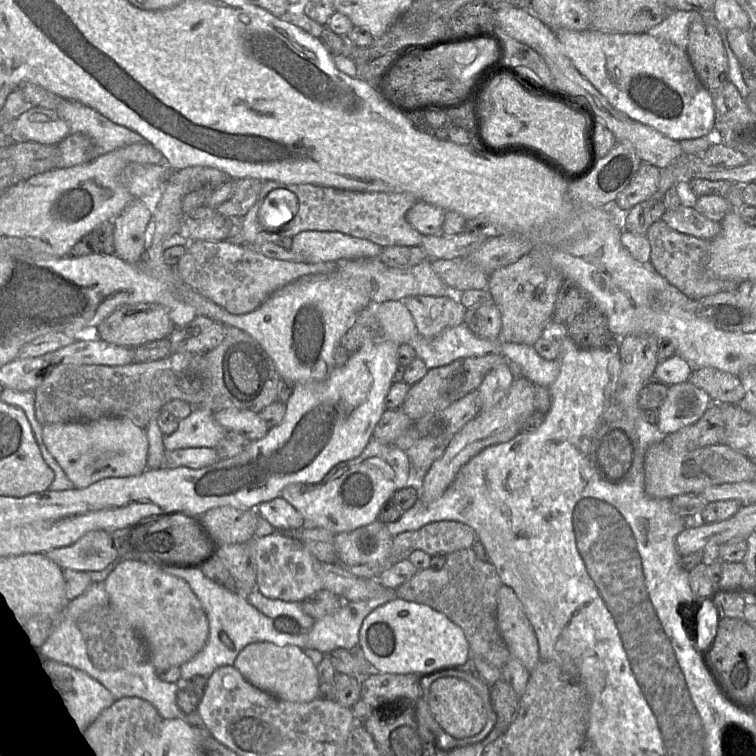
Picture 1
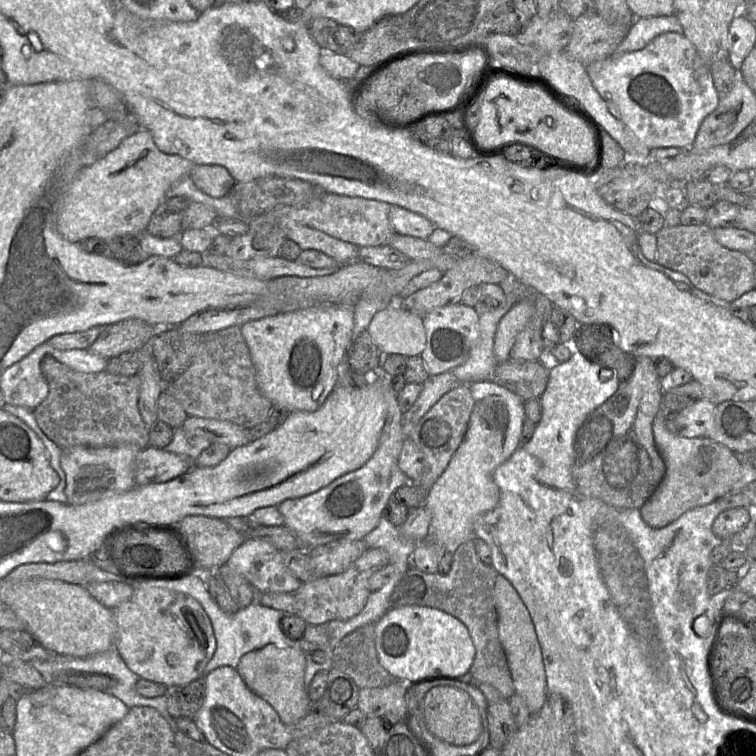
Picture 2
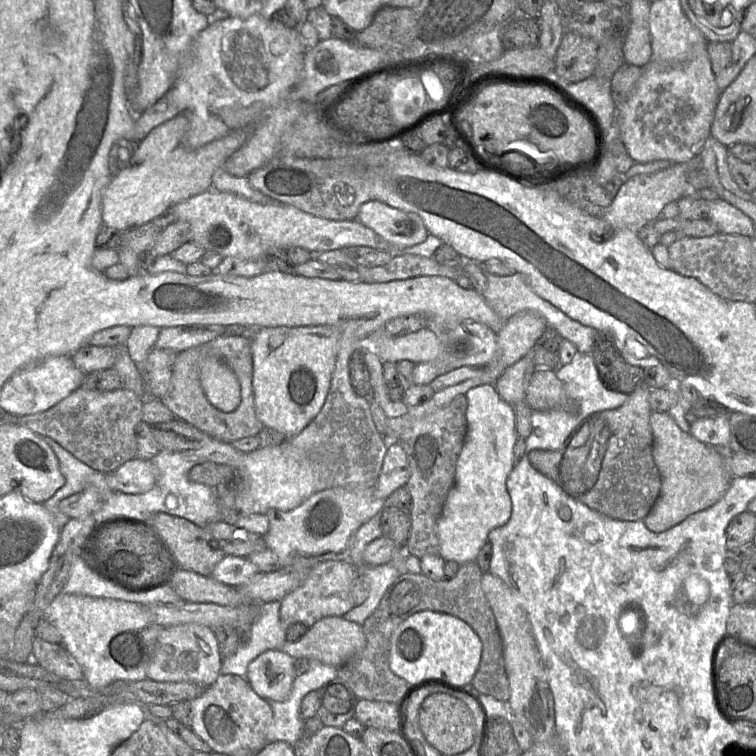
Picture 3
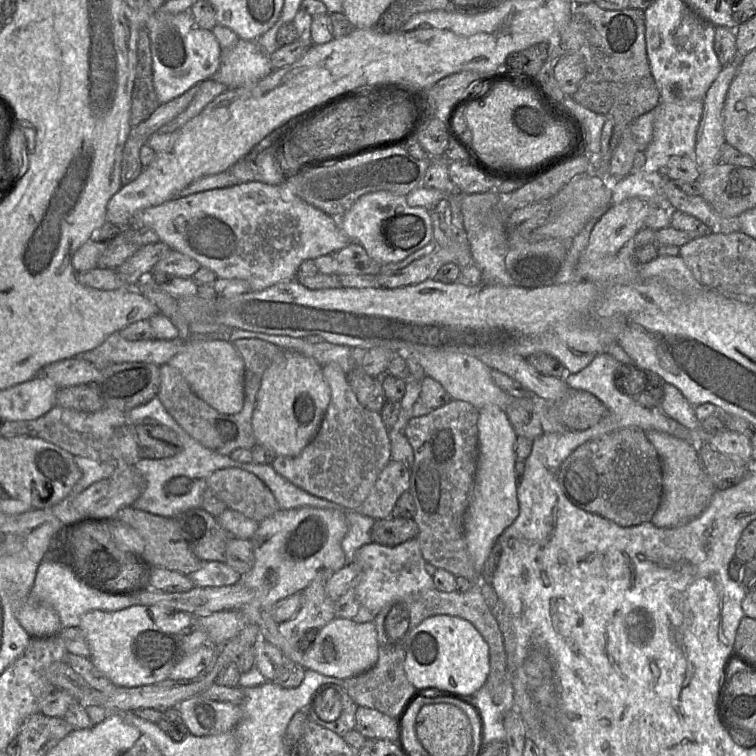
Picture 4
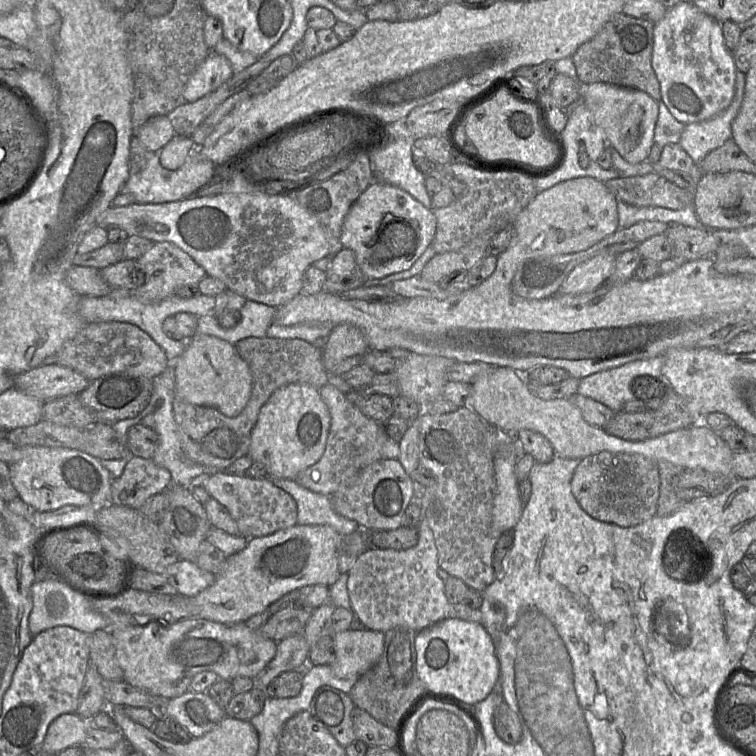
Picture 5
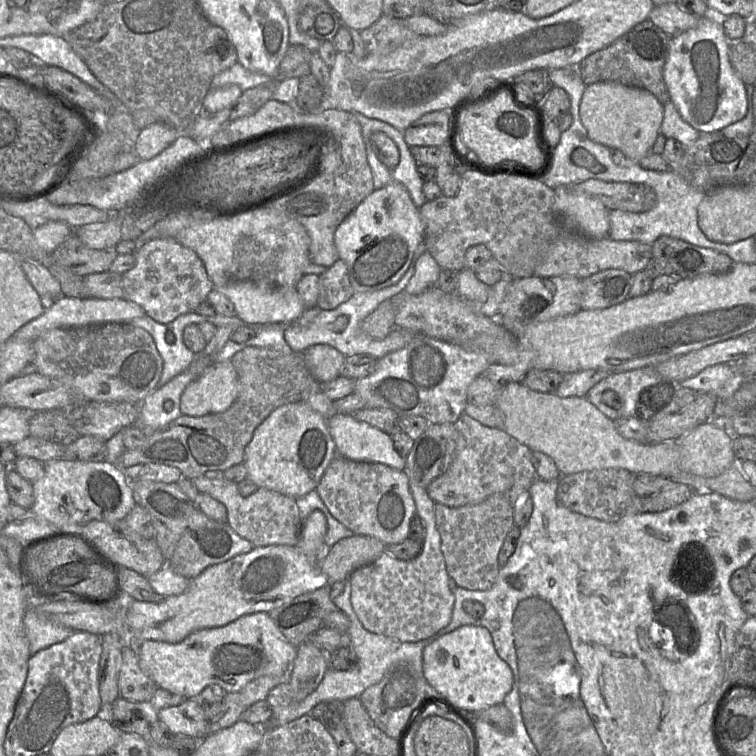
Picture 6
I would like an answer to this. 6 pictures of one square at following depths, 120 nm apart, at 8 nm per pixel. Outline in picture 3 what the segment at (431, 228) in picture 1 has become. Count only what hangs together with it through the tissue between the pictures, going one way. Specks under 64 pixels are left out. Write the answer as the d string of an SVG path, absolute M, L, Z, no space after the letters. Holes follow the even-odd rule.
M378 200L363 203L355 219L400 250L420 244L429 234L419 215Z

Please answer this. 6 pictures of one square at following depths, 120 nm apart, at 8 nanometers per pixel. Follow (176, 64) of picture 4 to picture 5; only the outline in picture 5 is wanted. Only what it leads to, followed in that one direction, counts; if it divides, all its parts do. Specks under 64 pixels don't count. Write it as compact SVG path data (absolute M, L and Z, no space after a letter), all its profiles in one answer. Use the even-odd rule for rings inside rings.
M210 50L204 61L189 77L183 96L186 102L194 102L215 91L233 74L228 60Z

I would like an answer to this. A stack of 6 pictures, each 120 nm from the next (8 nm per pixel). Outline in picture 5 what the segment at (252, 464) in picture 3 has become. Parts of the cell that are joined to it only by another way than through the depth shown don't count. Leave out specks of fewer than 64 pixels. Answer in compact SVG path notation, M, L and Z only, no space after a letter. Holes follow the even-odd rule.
M327 383L324 385L320 389L320 395L327 406L330 415L330 429L325 451L319 461L299 473L294 482L315 493L330 497L340 489L349 486L365 467L375 461L381 460L382 445L385 440L390 437L387 435L384 426L372 418L365 416L352 402L348 400L346 394L342 393L333 384Z

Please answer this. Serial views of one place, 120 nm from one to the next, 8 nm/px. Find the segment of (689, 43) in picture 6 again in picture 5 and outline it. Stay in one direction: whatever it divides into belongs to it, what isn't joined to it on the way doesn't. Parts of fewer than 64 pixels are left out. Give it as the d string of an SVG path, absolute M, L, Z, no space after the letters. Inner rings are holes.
M681 2L668 9L664 18L658 23L654 24L653 35L654 43L652 52L652 67L660 84L661 101L666 105L673 117L686 125L711 119L725 111L730 106L735 95L735 80L737 69L733 53L731 53L725 46L721 22L707 15L692 2Z

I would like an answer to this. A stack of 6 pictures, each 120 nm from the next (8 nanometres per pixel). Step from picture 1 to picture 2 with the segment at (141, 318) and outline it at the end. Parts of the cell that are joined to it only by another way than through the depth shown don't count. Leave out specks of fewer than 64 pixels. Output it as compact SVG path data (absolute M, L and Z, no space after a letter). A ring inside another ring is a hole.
M139 318L124 319L103 326L103 330L89 349L109 360L149 344L157 331L155 326Z

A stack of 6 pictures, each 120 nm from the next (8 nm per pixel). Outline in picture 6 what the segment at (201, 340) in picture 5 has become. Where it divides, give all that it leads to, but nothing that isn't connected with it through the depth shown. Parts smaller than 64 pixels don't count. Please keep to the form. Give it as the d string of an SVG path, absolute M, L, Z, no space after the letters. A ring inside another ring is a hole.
M232 360L213 361L183 391L182 415L200 417L226 411L238 396L238 376Z

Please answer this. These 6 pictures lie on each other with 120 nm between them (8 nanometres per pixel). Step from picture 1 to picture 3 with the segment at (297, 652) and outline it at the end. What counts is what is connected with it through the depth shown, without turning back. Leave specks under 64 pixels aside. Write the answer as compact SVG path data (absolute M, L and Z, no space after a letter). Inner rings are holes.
M267 650L249 664L246 679L262 699L284 701L296 679L294 660L281 650Z

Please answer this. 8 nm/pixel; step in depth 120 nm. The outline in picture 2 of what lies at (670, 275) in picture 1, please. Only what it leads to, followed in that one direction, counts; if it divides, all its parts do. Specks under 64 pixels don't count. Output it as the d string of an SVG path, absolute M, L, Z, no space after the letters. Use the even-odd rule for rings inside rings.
M705 224L664 226L655 236L657 240L655 262L685 275L698 290L730 303L755 289L754 255L722 246L715 239L712 229Z

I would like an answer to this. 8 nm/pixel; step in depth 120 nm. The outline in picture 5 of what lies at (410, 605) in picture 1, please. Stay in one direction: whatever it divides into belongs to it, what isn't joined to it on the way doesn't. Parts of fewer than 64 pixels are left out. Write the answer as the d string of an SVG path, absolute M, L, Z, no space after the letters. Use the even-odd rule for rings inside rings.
M445 618L430 632L416 634L414 643L417 673L426 689L474 708L472 705L486 699L499 679L495 643L482 623Z

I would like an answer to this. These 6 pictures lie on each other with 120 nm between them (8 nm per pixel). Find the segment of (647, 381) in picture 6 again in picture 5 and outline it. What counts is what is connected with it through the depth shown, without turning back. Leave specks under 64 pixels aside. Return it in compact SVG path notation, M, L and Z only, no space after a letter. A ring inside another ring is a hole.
M659 356L596 372L580 379L578 393L618 412L627 402L637 398L631 390L634 379L650 377L658 380L662 377L662 365L663 360Z

